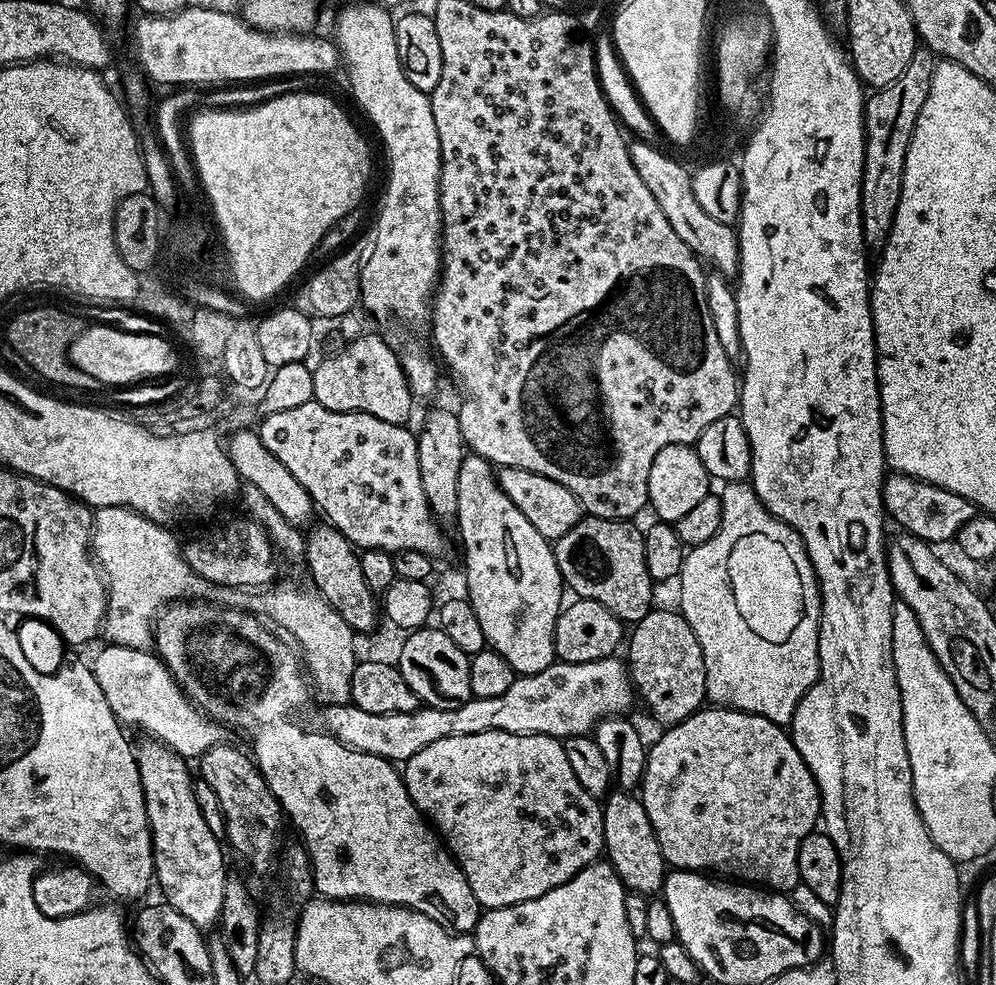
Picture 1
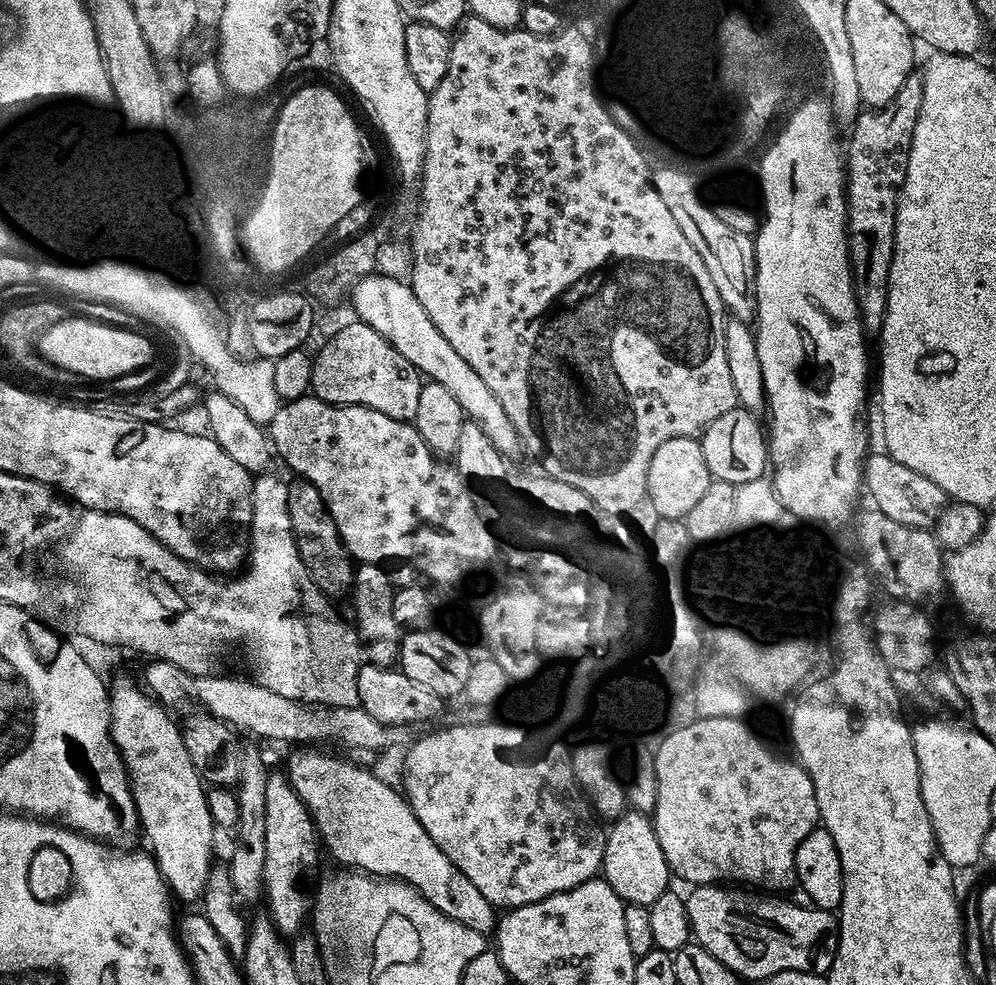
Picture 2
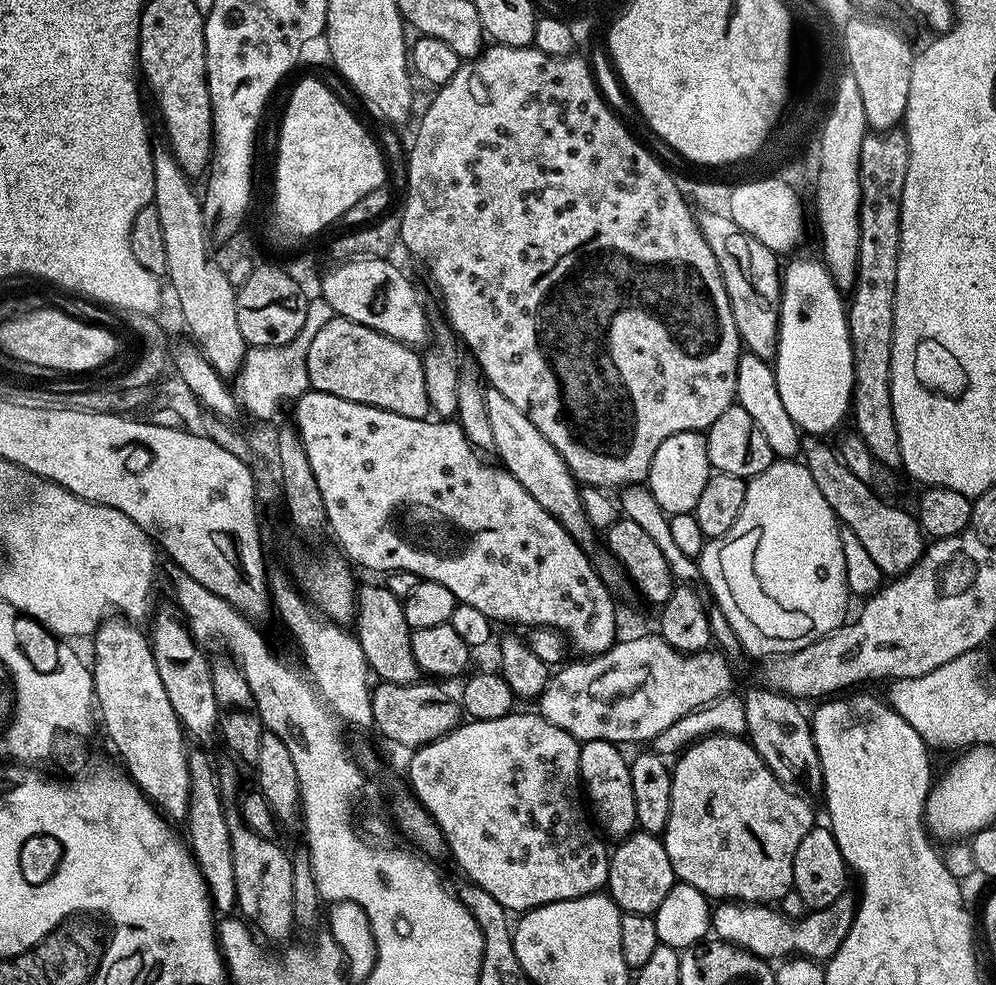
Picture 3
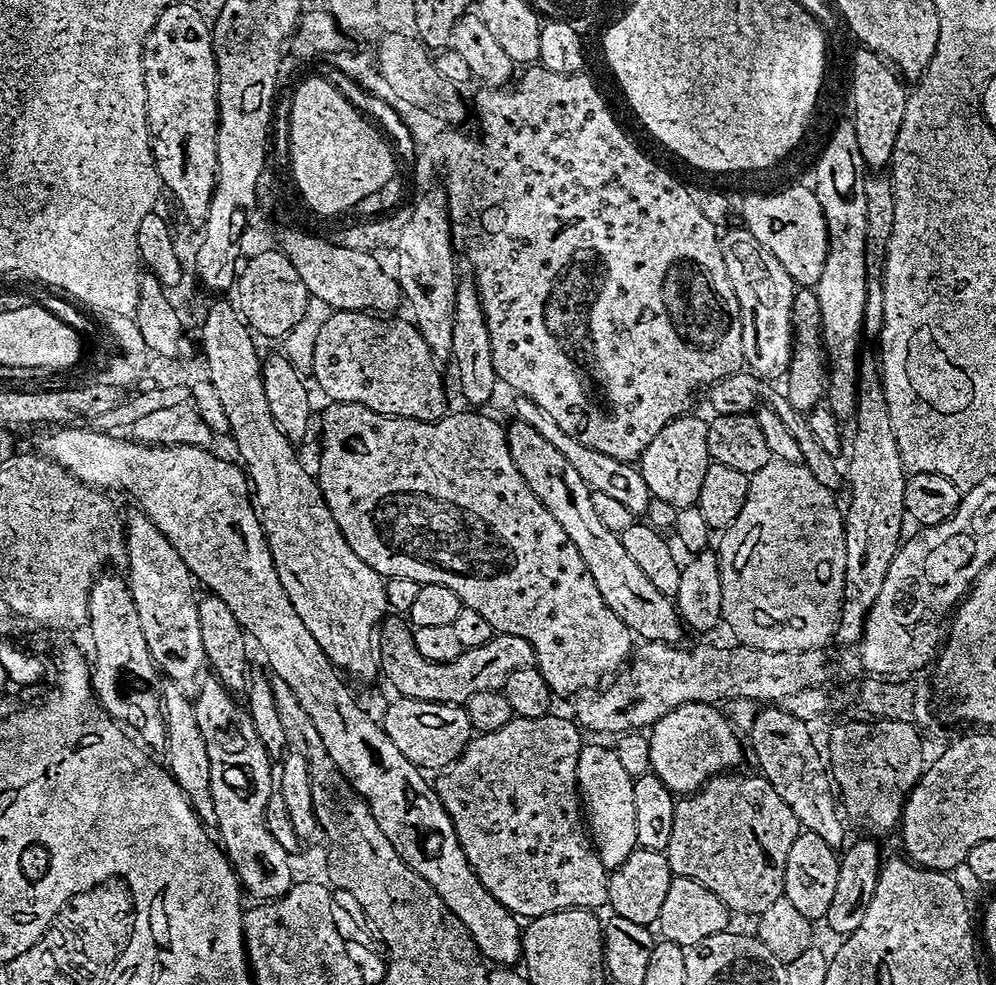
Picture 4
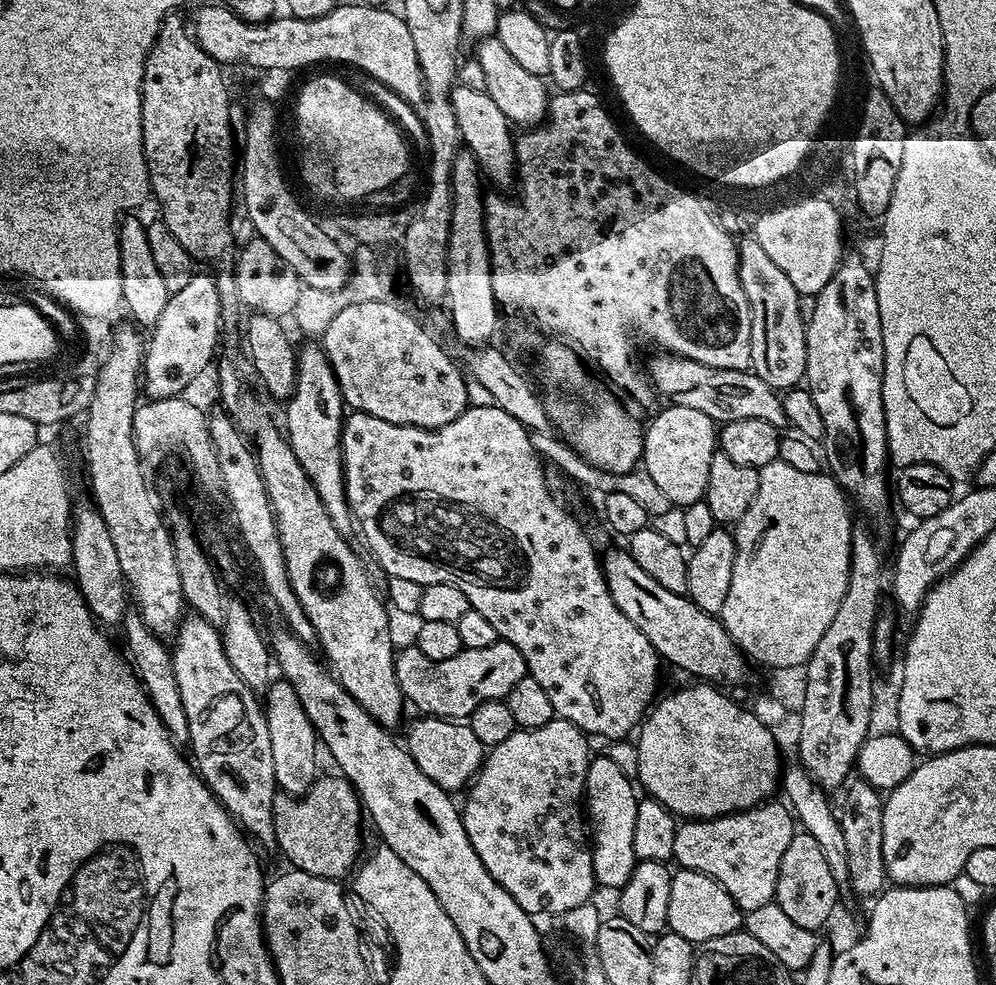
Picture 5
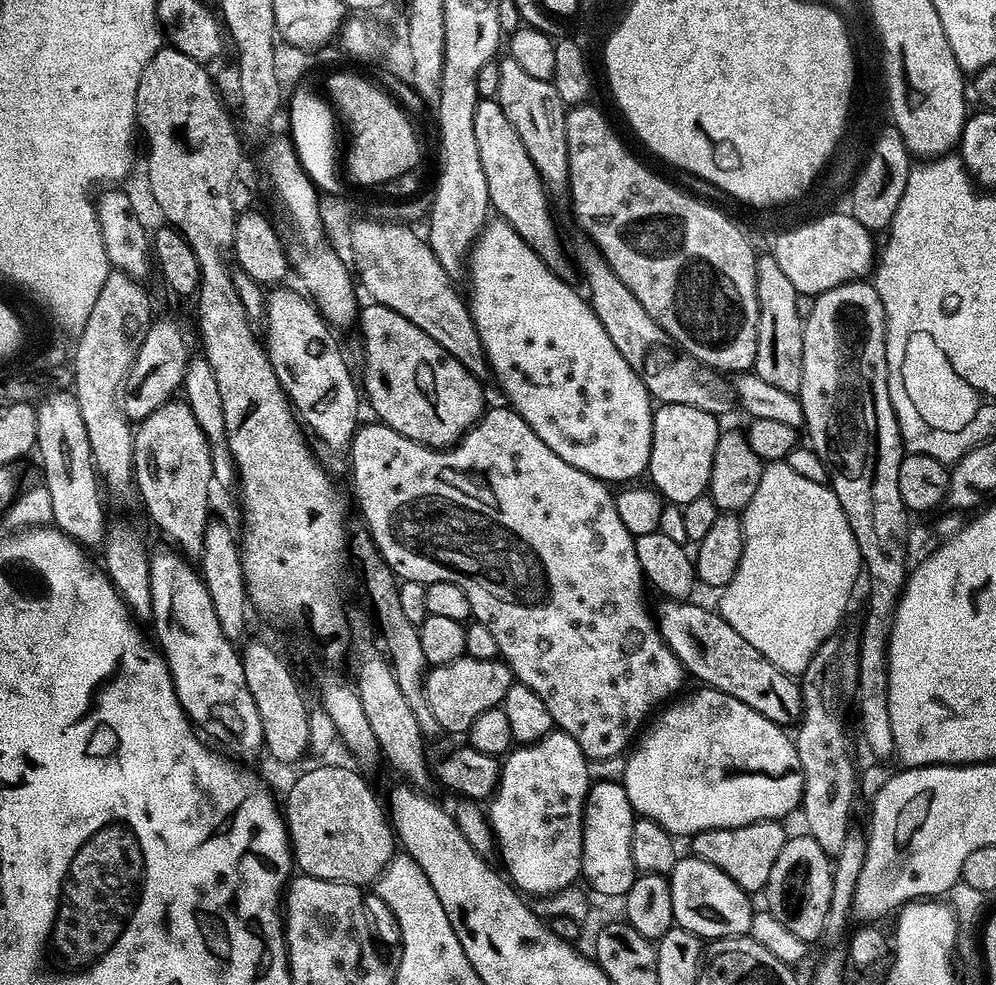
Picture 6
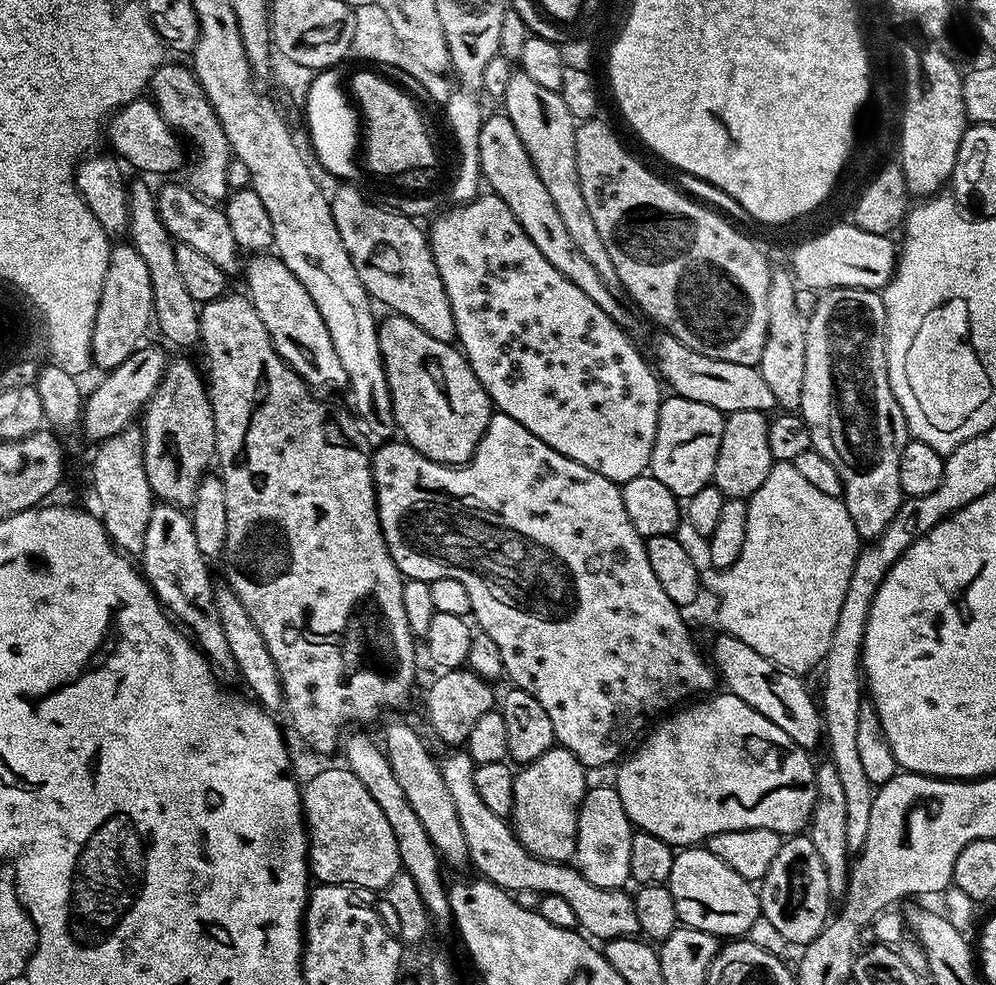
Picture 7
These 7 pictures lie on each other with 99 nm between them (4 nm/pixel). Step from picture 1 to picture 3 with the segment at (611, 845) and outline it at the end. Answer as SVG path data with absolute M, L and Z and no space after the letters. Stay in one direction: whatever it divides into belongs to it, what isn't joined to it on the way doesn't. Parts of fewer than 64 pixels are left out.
M637 830L619 841L615 847L611 849L608 862L607 895L620 907L621 913L652 916L658 906L662 906L666 894L670 894L672 887L678 882L674 866L670 866L670 854L666 854L663 839Z

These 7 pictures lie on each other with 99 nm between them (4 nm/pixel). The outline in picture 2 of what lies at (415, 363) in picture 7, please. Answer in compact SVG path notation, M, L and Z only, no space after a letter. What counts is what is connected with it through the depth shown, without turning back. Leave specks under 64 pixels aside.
M353 322L345 328L340 328L324 345L320 348L320 353L315 353L312 361L312 387L311 395L317 396L318 399L324 400L327 404L357 404L370 410L378 410L390 418L399 420L415 421L418 414L418 394L422 377L416 371L378 330L374 330L368 324Z

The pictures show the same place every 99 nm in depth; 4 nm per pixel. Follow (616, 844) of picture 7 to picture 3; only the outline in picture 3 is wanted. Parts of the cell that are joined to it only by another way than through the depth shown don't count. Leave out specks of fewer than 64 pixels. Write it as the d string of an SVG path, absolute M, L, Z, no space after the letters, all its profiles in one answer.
M586 740L580 745L580 783L586 793L587 803L598 824L600 819L599 827L604 827L616 842L637 831L634 786L630 786L630 764L620 752L623 751L610 740Z

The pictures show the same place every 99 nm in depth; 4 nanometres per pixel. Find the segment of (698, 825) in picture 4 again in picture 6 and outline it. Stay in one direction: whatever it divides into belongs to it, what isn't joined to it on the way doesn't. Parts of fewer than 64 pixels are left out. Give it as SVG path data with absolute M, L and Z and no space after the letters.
M759 820L753 824L738 826L737 828L715 828L705 832L697 832L695 836L691 837L692 848L690 848L690 852L691 855L718 866L718 870L722 870L722 874L730 874L730 878L734 878L734 882L738 882L738 886L742 886L744 892L760 894L763 893L768 884L774 861L778 859L778 854L782 854L782 846L788 841L789 833L784 832L782 825L783 823L774 820Z

